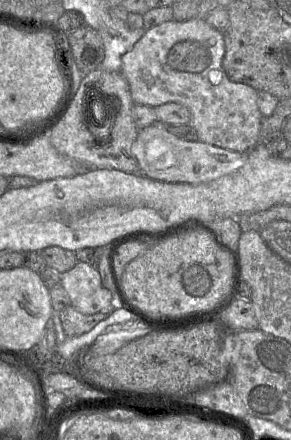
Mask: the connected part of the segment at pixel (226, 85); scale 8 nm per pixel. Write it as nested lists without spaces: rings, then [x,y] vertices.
[[[195,18],[183,22],[178,22],[173,19],[145,31],[144,35],[134,47],[123,56],[121,72],[129,84],[130,93],[135,104],[146,105],[153,108],[169,102],[181,104],[189,109],[191,113],[190,125],[196,130],[200,142],[246,154],[260,142],[263,115],[257,105],[257,91],[246,84],[229,80],[222,67],[224,54],[225,42],[223,34],[209,25],[206,19]]]

